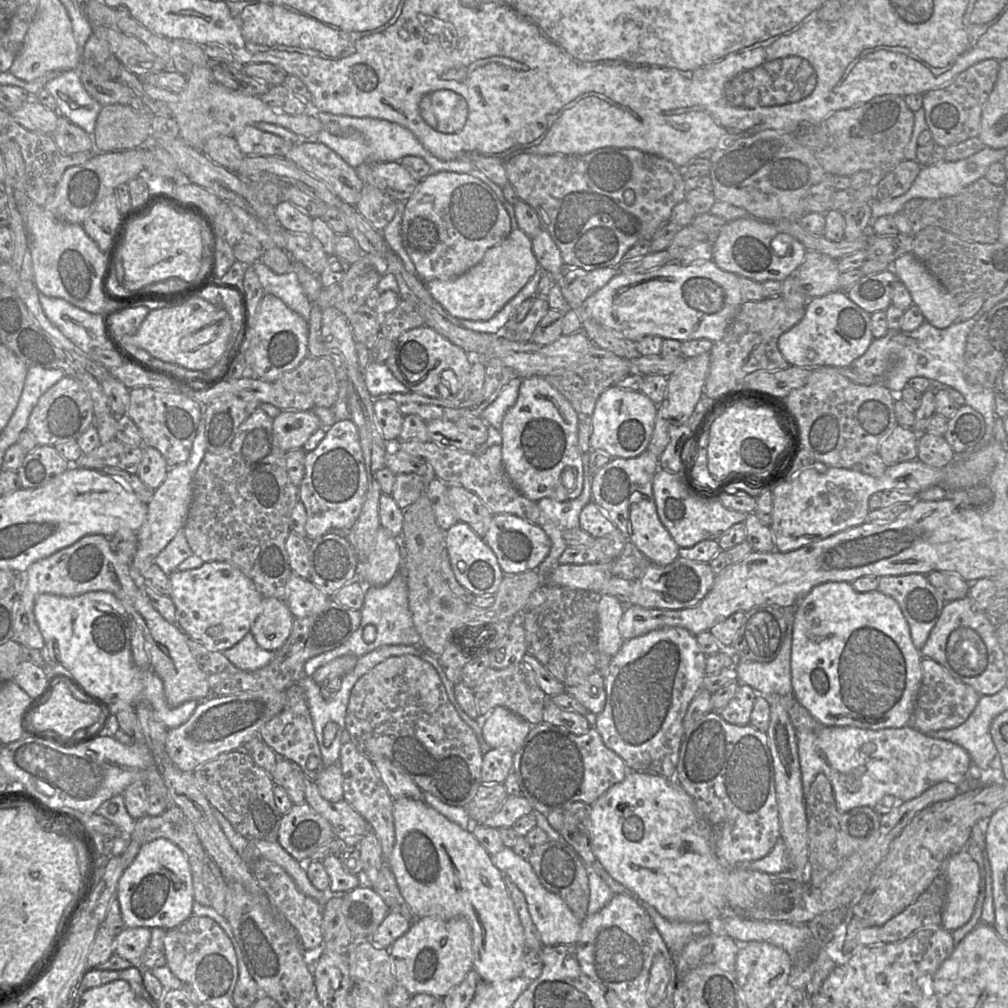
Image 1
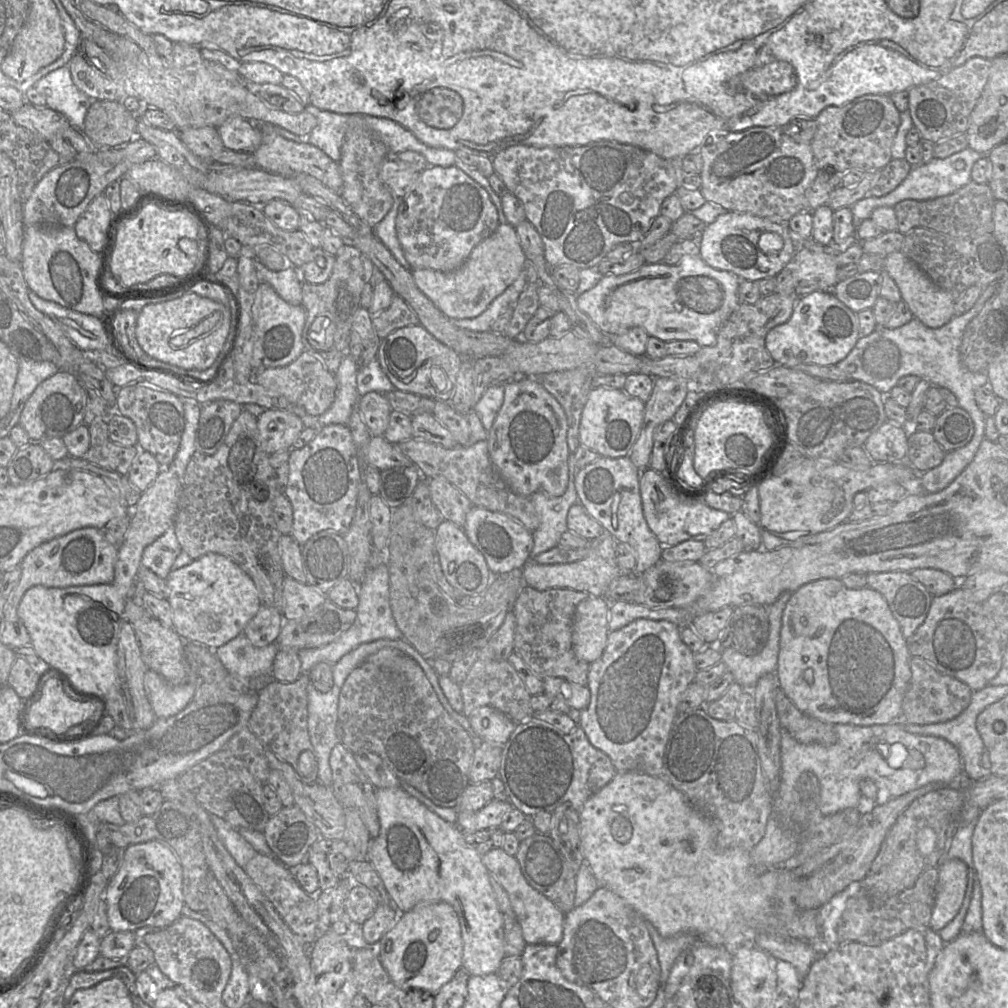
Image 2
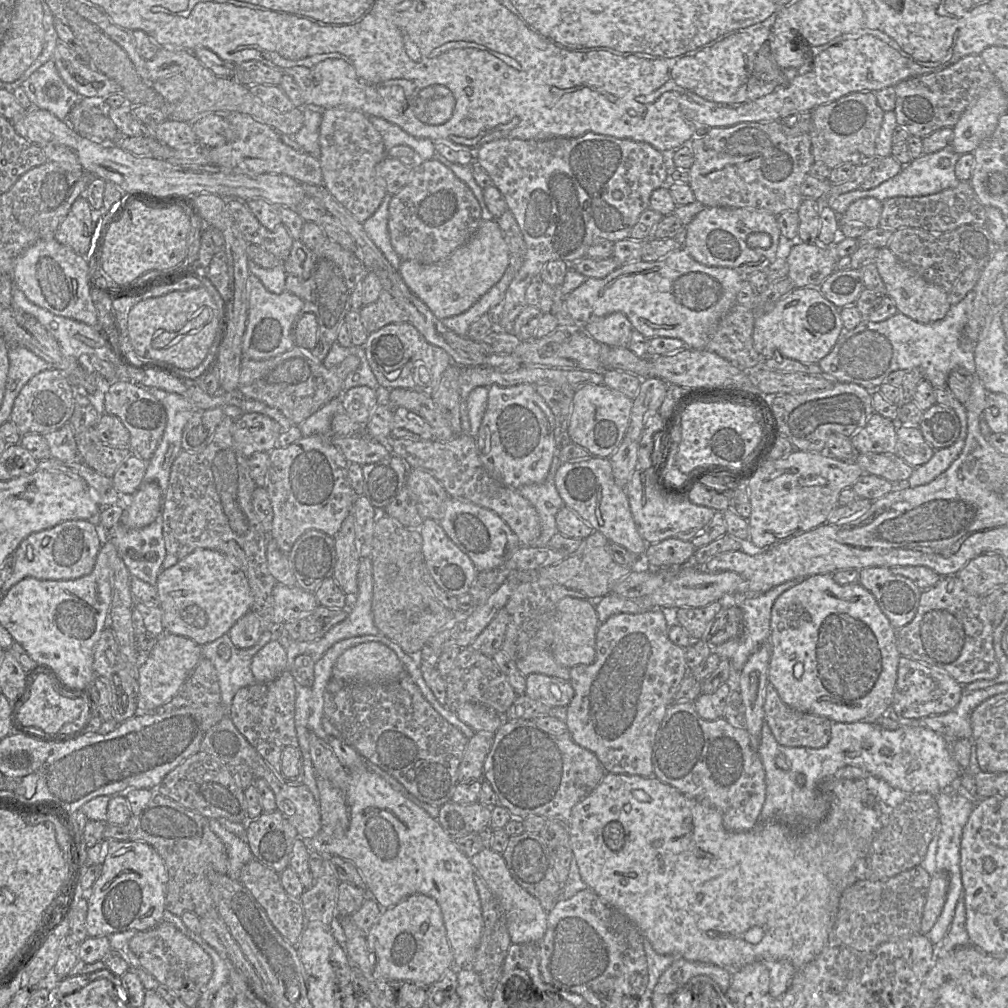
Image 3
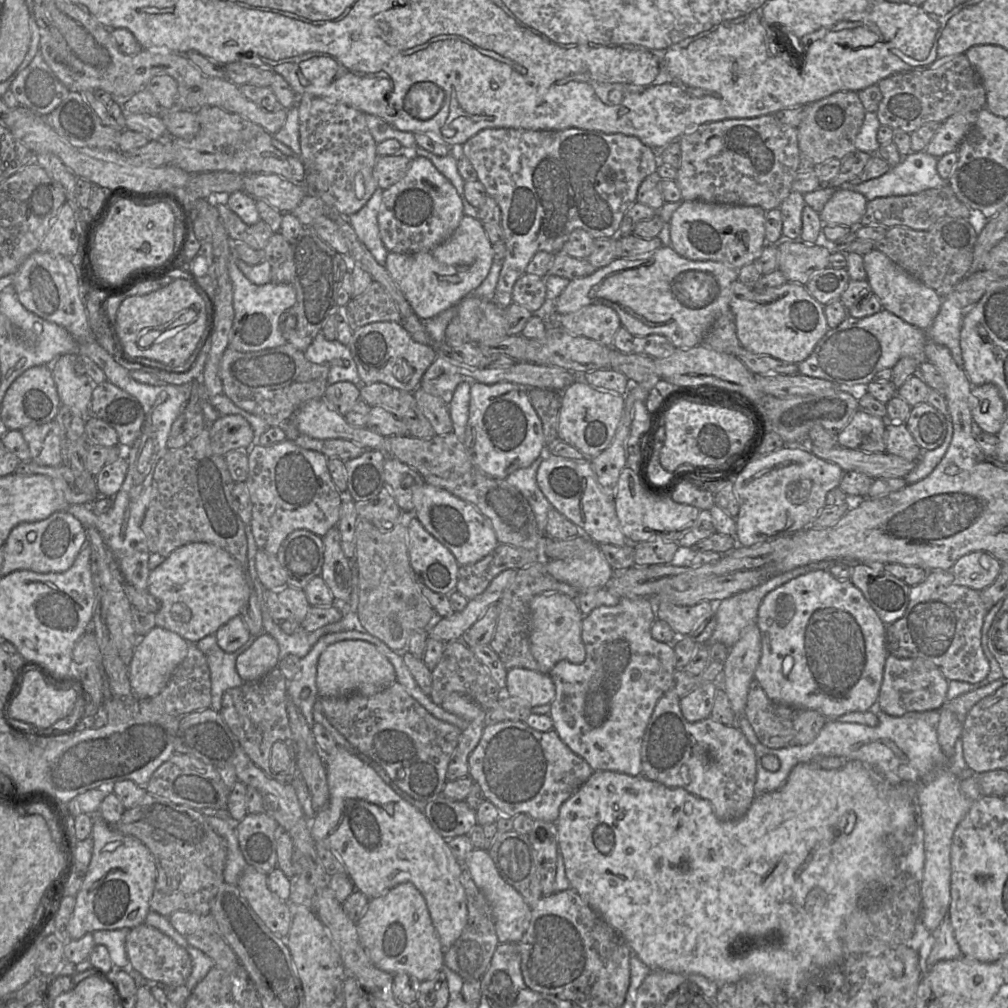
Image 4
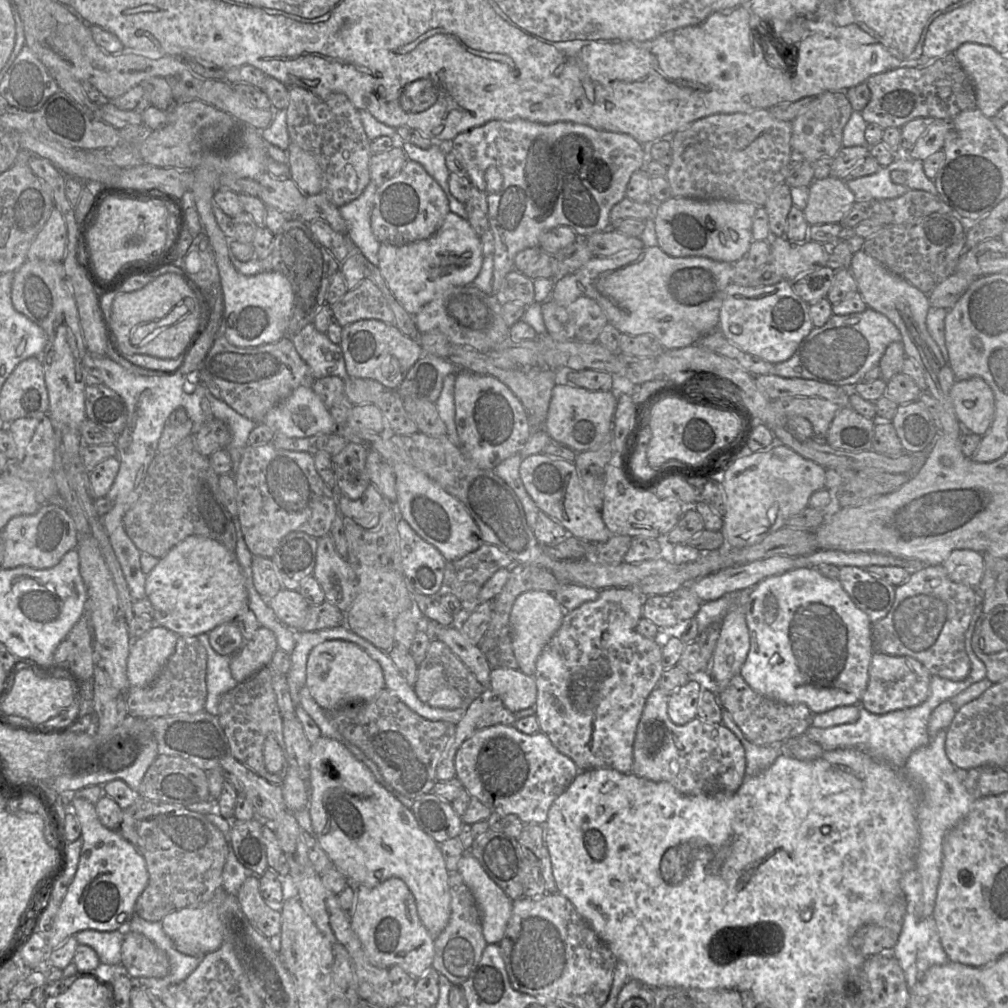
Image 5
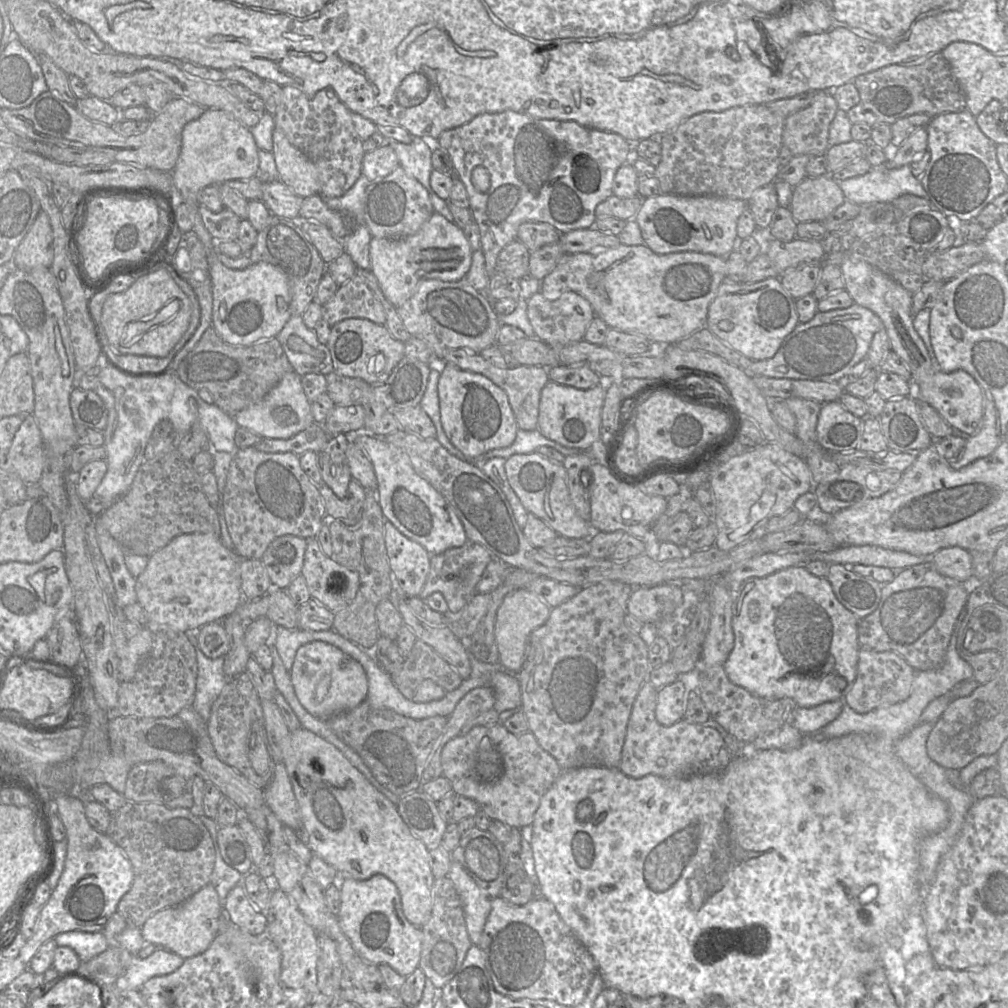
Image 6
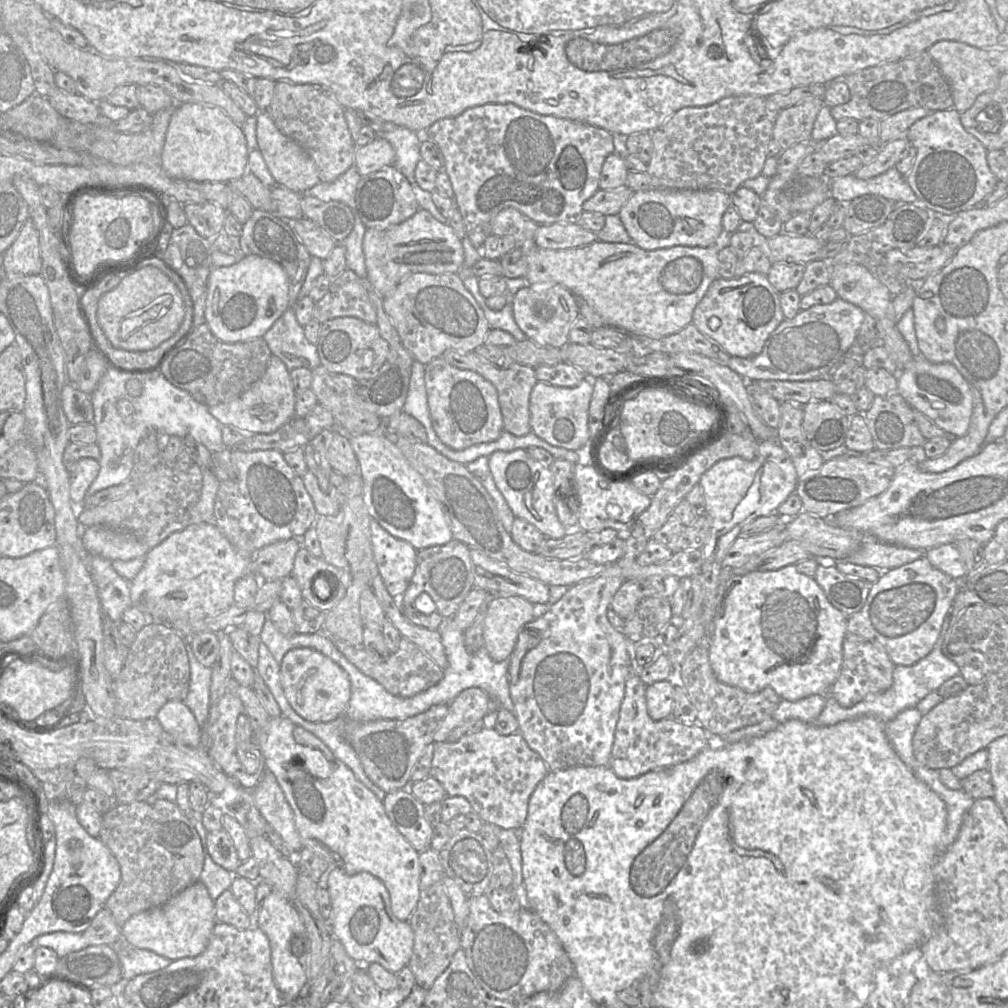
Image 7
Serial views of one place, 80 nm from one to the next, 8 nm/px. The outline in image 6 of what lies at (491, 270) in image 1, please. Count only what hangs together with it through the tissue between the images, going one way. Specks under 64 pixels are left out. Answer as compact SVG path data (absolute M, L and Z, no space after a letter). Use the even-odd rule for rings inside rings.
M434 212L413 235L395 239L372 237L369 246L370 270L385 298L399 307L412 296L423 280L453 282L464 279L471 267L472 252L463 231L454 222Z

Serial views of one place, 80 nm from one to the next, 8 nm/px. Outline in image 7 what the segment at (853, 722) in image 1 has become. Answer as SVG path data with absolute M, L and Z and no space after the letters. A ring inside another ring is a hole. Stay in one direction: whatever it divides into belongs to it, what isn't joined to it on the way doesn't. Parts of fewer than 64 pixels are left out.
M795 565L774 571L732 575L725 587L720 588L719 614L710 627L707 640L711 668L720 682L749 693L770 688L789 701L815 694L829 695L842 666L847 618L828 601L815 579L801 574Z

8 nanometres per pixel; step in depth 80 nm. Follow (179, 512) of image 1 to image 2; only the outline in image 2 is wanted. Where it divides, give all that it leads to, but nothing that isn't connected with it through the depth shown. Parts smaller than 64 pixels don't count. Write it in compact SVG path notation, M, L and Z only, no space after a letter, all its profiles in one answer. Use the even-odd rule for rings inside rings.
M163 469L154 482L140 494L137 504L131 508L129 527L118 546L115 563L115 578L112 581L123 600L136 599L134 594L135 578L141 567L141 558L145 548L171 529L177 513L181 492L181 480L170 469Z

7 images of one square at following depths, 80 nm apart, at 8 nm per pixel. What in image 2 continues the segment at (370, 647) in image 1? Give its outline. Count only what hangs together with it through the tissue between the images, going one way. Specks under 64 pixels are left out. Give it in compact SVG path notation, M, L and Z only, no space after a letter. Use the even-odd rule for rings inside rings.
M385 564L367 569L367 572L358 588L359 603L356 611L356 619L352 626L333 642L317 647L299 650L297 653L302 673L307 673L319 663L335 664L340 658L357 648L359 645L373 642L379 639L403 640L402 633L396 625L390 607L389 574Z

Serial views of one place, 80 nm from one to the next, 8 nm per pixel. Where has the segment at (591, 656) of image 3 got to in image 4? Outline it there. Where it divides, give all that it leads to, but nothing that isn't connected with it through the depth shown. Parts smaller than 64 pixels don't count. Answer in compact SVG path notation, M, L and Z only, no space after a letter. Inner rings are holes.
M547 592L535 596L529 608L530 650L538 663L540 673L548 674L562 660L573 664L580 664L585 660L586 652L581 639L581 625L585 615L573 598L557 592Z

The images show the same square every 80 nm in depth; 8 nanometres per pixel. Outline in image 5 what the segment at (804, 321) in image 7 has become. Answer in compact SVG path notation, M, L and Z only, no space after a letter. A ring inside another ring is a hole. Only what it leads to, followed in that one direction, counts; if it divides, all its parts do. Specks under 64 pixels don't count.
M871 308L859 313L833 314L823 326L811 330L789 359L774 365L773 375L815 380L838 386L857 384L863 380L869 370L878 365L886 348L891 343L900 341L901 334L898 328L885 315Z

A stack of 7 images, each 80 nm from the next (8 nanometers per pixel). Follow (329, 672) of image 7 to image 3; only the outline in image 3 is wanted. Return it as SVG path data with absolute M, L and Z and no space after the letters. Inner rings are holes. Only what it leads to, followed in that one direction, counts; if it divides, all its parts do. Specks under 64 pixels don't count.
M377 642L348 648L337 658L332 669L332 679L356 683L383 683L406 675L396 653Z

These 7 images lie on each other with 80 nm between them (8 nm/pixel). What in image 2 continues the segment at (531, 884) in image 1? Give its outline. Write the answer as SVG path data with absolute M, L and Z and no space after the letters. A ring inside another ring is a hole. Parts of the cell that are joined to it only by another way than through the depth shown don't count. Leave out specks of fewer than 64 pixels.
M493 848L481 856L482 862L494 879L507 893L516 920L526 944L558 944L563 936L565 913L543 894L528 884L515 856L501 848Z

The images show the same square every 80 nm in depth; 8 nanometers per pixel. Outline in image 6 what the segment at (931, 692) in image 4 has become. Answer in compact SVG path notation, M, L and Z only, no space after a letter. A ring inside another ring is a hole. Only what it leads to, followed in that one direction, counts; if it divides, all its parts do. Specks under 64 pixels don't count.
M860 648L857 674L845 692L843 708L866 713L907 699L911 693L916 670L894 652L879 652Z

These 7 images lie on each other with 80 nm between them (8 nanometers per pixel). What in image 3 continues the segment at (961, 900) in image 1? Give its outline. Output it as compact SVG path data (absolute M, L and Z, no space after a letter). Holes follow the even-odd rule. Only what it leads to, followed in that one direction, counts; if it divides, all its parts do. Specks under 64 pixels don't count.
M937 872L932 876L921 921L921 933L927 934L932 929L947 899L949 878L944 872Z

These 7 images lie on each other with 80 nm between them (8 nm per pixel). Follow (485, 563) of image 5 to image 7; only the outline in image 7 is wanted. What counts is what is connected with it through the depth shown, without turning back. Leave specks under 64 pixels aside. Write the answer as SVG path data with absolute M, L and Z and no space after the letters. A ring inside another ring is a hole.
M450 541L445 545L418 550L414 575L401 596L401 611L402 606L414 607L417 598L427 593L435 602L438 614L444 618L454 617L461 603L474 588L473 570L471 548L463 542Z

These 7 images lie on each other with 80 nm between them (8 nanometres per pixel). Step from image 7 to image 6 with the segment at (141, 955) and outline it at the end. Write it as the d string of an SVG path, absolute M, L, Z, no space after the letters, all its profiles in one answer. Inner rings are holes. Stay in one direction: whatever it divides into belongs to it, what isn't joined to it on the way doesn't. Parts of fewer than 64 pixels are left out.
M157 948L144 959L133 957L130 966L124 969L116 984L120 991L139 989L146 981L176 971L185 959L164 948Z

